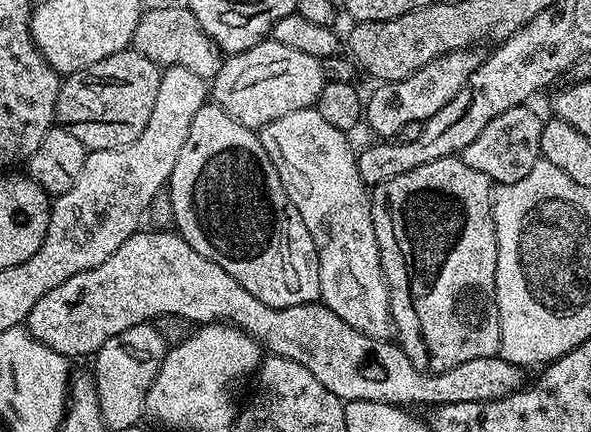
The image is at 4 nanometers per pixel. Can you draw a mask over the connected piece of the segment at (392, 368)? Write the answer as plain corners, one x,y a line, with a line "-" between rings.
132,233
111,255
111,259
103,259
99,267
91,271
79,271
79,275
71,275
67,283
59,283
52,291
47,291
35,307
31,307
27,318
29,334
39,343
51,347
51,351
59,351
70,359
88,358
96,354
97,348
111,335
119,335
119,331
127,331
127,327
135,327
152,322
161,315
183,315
190,323
224,323
234,325
253,338
262,350
275,357
295,359
295,363
303,363
327,391
331,391
342,402
378,401
388,405
414,407
413,405
429,405
436,407
447,403
479,403
503,399
518,391
526,384
526,370
520,365
511,363
503,356
471,359
467,363
459,363
459,367
451,367
442,373
426,373
417,369
411,359
401,350
400,345
389,339
371,339
371,335
363,335
351,327
351,323
343,323
335,311
331,311
323,303
300,305
299,307
267,307
267,303
259,303
247,287
243,287
219,263
211,263
199,251
191,247
180,233

